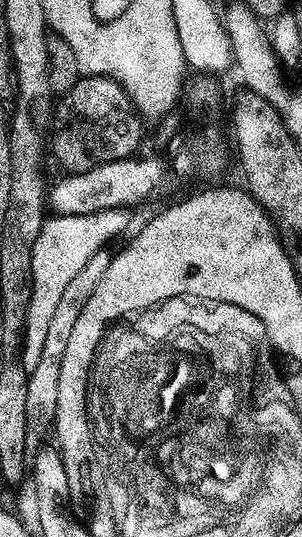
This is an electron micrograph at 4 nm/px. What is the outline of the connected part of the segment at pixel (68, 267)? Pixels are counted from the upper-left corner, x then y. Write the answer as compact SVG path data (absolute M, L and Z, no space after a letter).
M122 210L97 211L93 215L58 215L46 218L44 224L39 229L39 235L35 237L35 243L31 249L31 263L29 269L29 300L25 304L25 319L23 322L23 343L25 348L21 355L26 359L26 364L32 365L39 357L39 349L43 349L43 340L47 334L47 324L51 322L51 317L55 314L55 308L63 289L67 289L67 284L87 265L91 253L102 250L111 239L115 238L125 226L129 219Z

